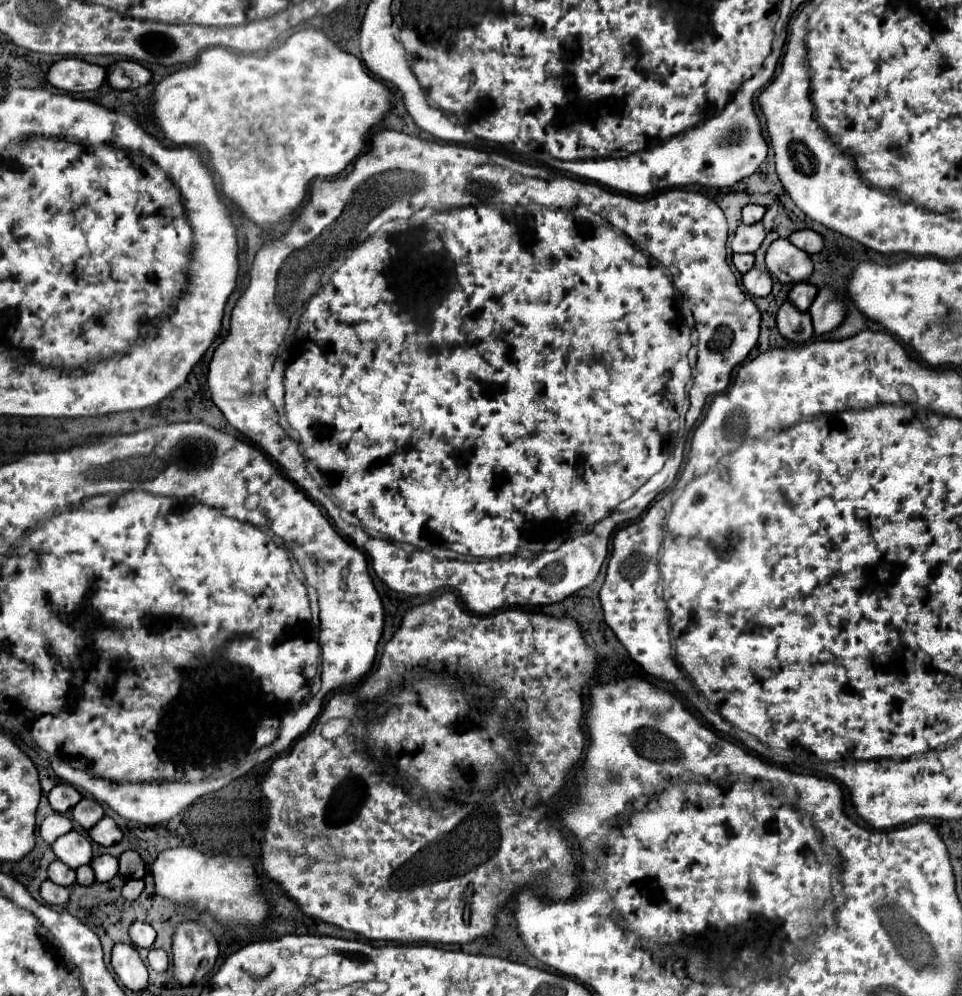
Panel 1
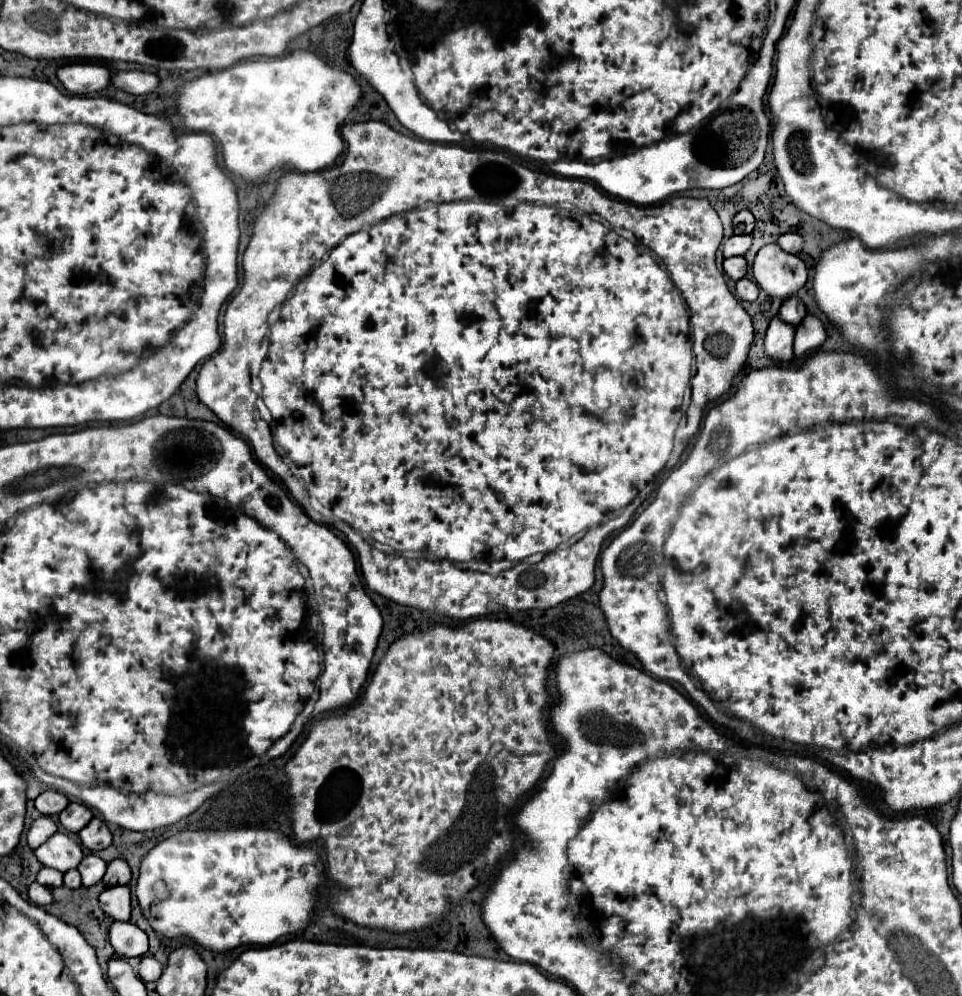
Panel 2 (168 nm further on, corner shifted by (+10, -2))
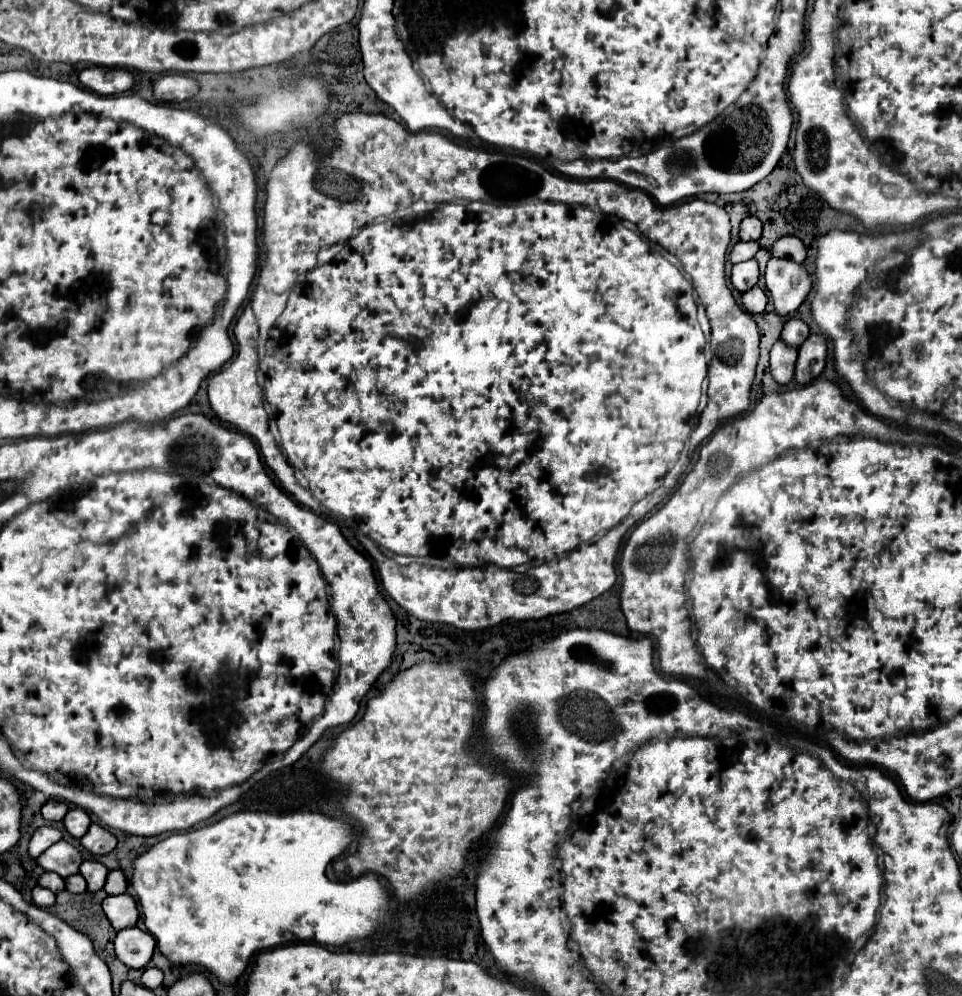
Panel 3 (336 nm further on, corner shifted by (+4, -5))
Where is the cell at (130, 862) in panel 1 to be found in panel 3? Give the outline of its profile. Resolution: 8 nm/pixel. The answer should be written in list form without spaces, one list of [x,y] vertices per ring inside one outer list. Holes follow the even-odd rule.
[[[112,870],[110,874],[108,874],[108,878],[106,878],[106,886],[104,886],[104,890],[106,890],[106,894],[110,894],[110,896],[116,896],[116,894],[124,894],[126,892],[126,876],[124,876],[124,872],[122,870]]]

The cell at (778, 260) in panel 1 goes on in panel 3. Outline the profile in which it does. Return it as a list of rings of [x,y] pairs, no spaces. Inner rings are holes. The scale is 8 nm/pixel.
[[[770,258],[764,278],[774,300],[774,310],[782,318],[798,310],[812,288],[806,268],[784,258]]]

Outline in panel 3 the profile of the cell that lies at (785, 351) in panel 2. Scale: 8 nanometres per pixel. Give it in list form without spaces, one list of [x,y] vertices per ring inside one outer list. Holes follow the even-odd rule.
[[[778,340],[772,346],[772,352],[770,352],[770,372],[772,372],[772,378],[780,386],[786,386],[794,378],[796,358],[798,358],[798,350],[796,348],[788,348],[782,340]]]

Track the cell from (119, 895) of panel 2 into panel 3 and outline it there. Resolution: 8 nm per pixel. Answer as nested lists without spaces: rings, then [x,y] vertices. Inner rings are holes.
[[[120,894],[120,896],[106,896],[102,902],[102,910],[108,916],[110,924],[116,930],[124,930],[124,928],[132,928],[136,926],[138,920],[138,910],[136,910],[136,902],[130,894]]]

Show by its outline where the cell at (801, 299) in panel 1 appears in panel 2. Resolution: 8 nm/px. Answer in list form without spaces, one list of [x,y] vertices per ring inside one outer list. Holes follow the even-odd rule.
[[[796,295],[784,299],[782,307],[778,311],[778,317],[790,325],[798,325],[804,315],[806,315],[806,305]]]

